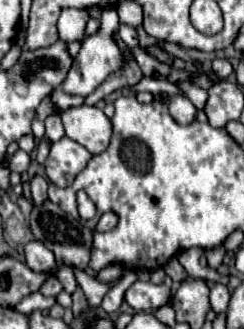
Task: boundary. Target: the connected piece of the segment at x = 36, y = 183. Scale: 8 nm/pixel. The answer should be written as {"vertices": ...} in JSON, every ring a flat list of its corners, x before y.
{"vertices":[[41,175,31,177,31,195,33,195,33,203,41,205,47,199,47,179]]}

